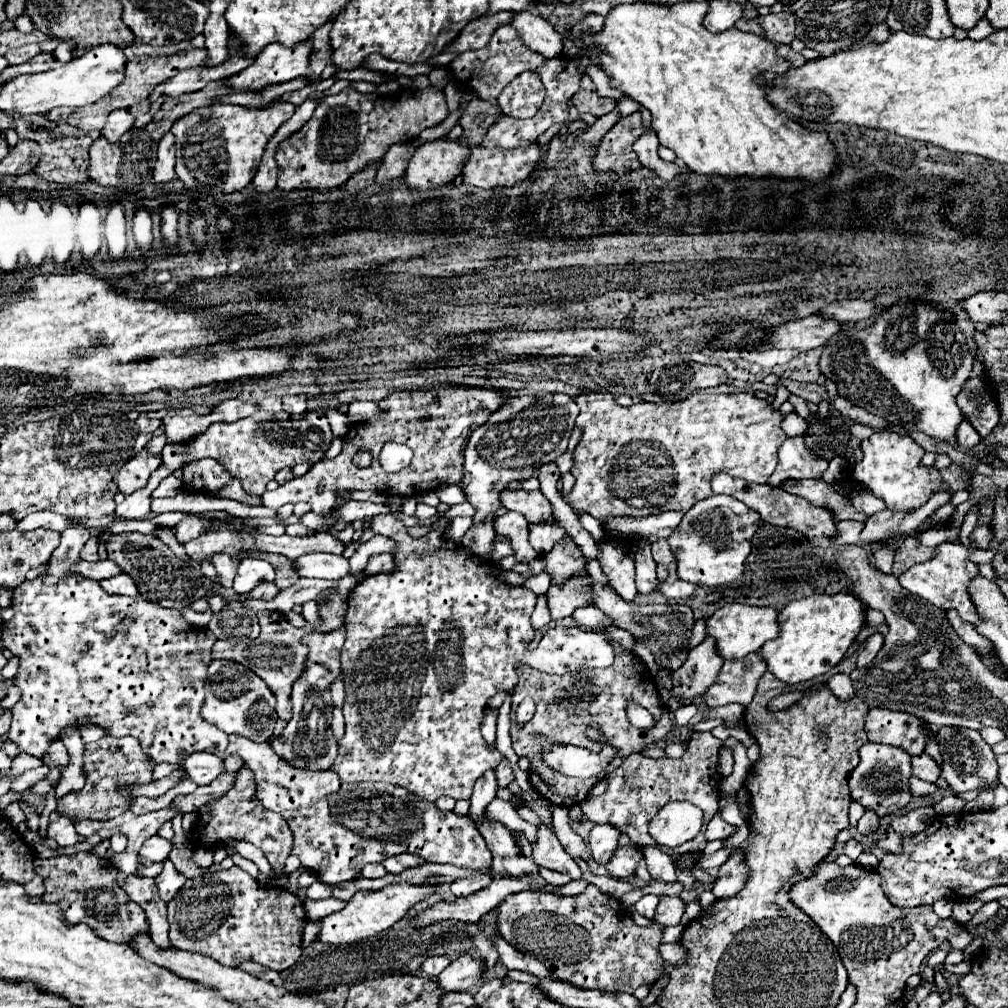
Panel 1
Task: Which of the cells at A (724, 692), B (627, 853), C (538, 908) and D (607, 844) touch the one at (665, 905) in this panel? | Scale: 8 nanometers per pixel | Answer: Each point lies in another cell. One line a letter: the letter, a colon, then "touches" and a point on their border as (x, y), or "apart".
A: apart
B: apart
C: touches (660, 922)
D: apart

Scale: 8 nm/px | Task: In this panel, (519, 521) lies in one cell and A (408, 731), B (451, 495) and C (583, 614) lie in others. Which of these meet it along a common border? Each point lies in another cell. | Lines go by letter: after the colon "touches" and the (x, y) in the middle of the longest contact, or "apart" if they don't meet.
A: touches (502, 535)
B: apart
C: apart

